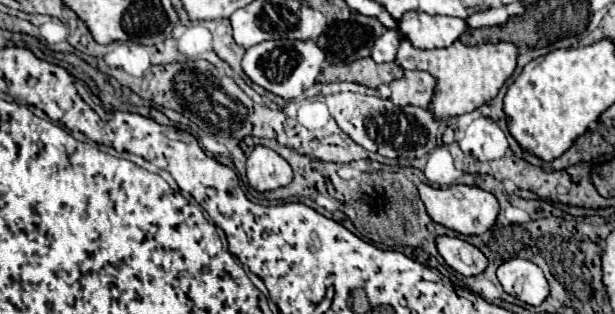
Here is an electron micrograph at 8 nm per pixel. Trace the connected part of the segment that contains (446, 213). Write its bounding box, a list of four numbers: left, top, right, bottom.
[420,184,498,236]

